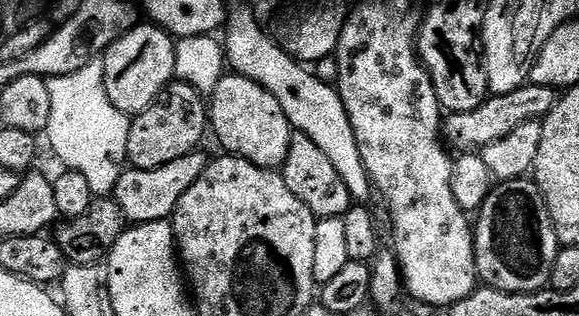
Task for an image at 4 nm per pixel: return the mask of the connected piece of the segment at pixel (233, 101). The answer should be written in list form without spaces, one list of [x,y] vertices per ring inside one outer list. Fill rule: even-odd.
[[[222,76],[208,101],[208,125],[227,154],[243,157],[256,167],[278,171],[288,159],[292,136],[290,120],[284,115],[284,107],[276,103],[276,98],[268,95],[260,83],[252,83],[252,79]]]

